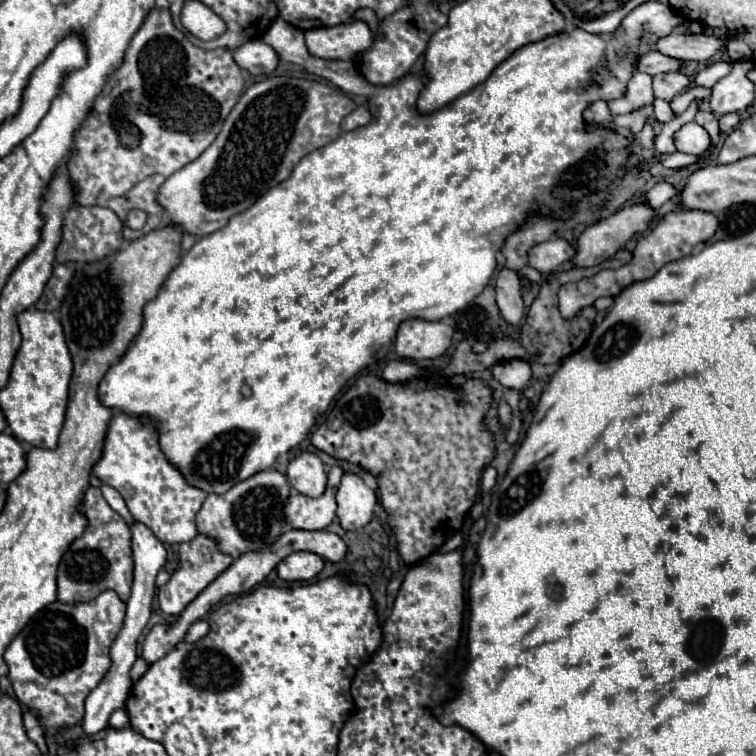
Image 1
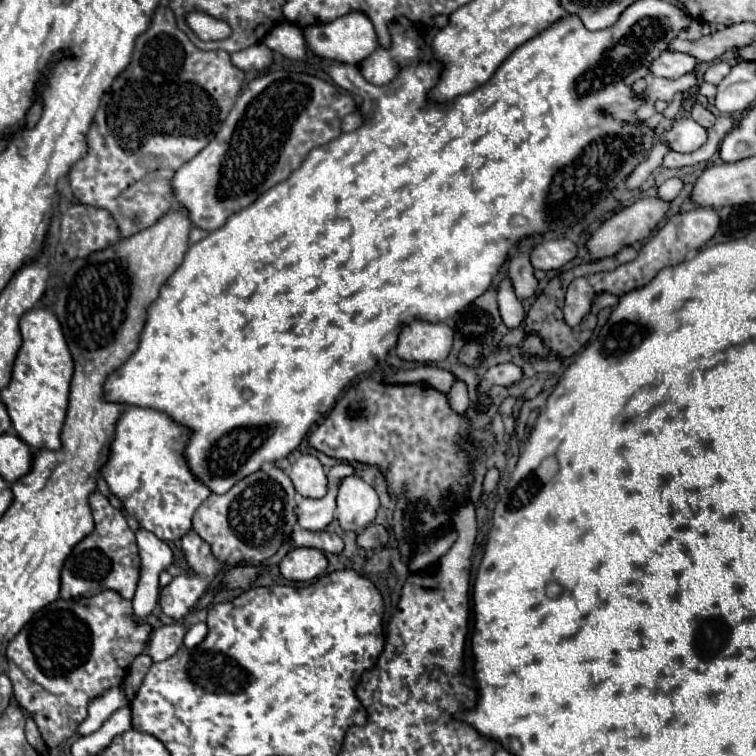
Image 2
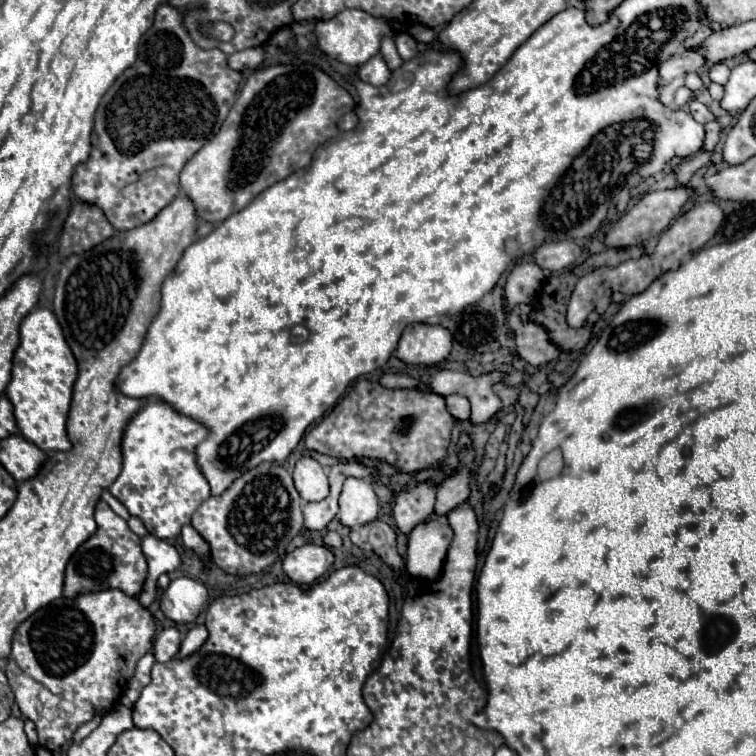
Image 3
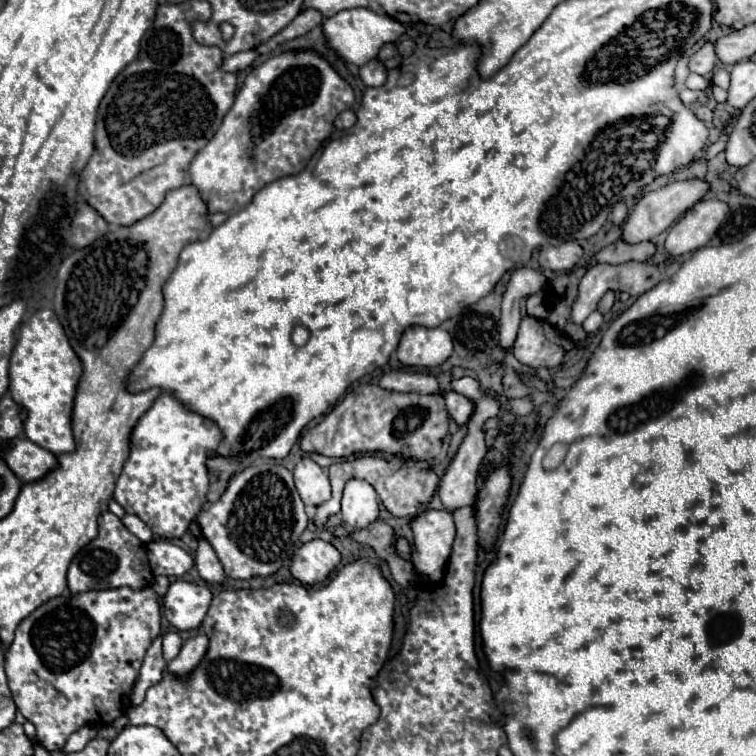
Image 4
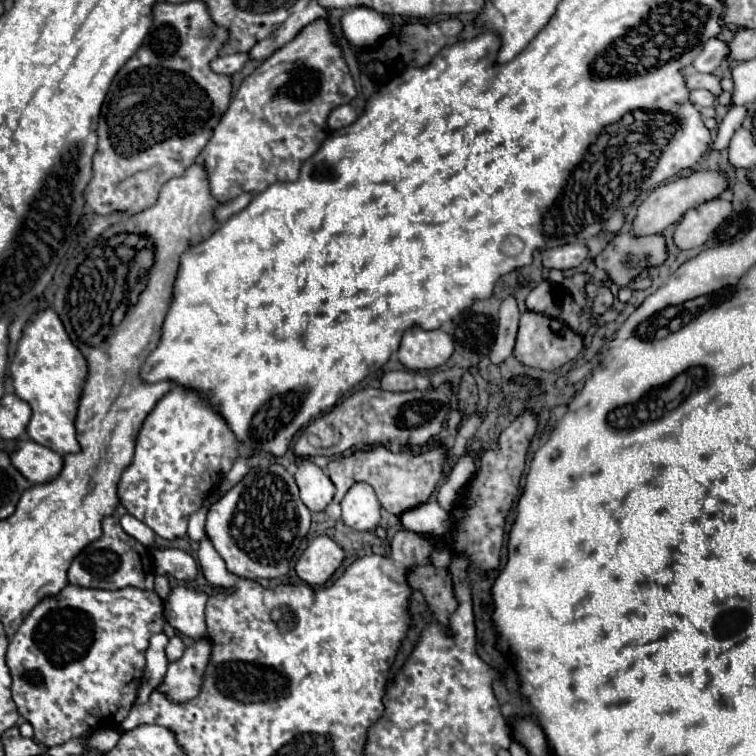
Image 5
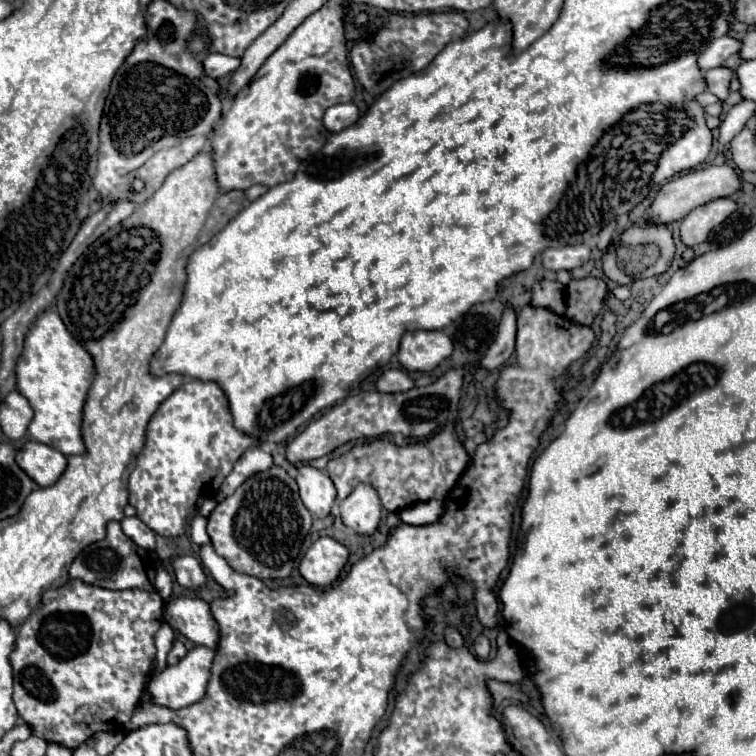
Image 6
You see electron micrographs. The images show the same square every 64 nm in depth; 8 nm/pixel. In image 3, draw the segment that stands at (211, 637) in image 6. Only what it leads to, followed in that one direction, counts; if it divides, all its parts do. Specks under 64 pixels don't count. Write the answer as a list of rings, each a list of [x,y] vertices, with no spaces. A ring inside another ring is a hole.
[[[182,576],[172,580],[170,586],[164,590],[160,598],[160,608],[166,614],[166,618],[174,620],[176,624],[184,624],[194,622],[206,602],[208,602],[206,586]]]

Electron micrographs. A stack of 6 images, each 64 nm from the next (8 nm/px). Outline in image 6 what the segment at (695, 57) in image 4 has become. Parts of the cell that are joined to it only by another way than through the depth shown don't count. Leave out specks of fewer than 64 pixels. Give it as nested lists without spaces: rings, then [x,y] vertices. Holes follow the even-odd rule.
[[[722,36],[722,38],[714,38],[708,48],[698,56],[698,66],[702,72],[706,70],[712,70],[716,66],[722,66],[722,62],[732,56],[732,54],[738,54],[740,50],[740,40],[736,38],[728,38],[728,36]]]

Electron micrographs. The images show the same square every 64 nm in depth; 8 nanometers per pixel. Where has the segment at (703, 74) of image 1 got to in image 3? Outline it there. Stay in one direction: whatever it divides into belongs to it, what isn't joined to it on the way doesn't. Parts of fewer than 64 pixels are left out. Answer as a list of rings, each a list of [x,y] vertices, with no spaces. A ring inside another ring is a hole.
[[[718,62],[718,64],[714,64],[714,66],[708,70],[708,76],[710,76],[712,82],[724,86],[726,80],[728,80],[728,76],[730,76],[730,68],[728,68],[724,62]]]

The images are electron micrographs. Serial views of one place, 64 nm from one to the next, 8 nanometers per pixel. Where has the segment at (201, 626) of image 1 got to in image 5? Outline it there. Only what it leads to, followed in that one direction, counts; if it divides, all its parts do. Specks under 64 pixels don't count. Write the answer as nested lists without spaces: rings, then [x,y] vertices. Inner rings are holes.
[[[200,638],[192,646],[188,646],[176,662],[168,664],[168,672],[158,686],[158,690],[166,692],[174,702],[186,702],[200,692],[204,668],[210,658],[210,642]]]

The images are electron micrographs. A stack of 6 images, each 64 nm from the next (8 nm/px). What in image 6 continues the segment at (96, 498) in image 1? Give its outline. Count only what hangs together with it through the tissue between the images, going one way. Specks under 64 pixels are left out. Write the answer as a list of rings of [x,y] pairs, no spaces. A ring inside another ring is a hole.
[[[112,520],[106,526],[106,538],[100,542],[90,544],[80,552],[80,556],[70,566],[70,578],[78,578],[86,584],[108,588],[108,590],[126,590],[126,588],[140,588],[140,590],[154,590],[154,558],[148,550],[134,544],[120,528],[120,522]]]

